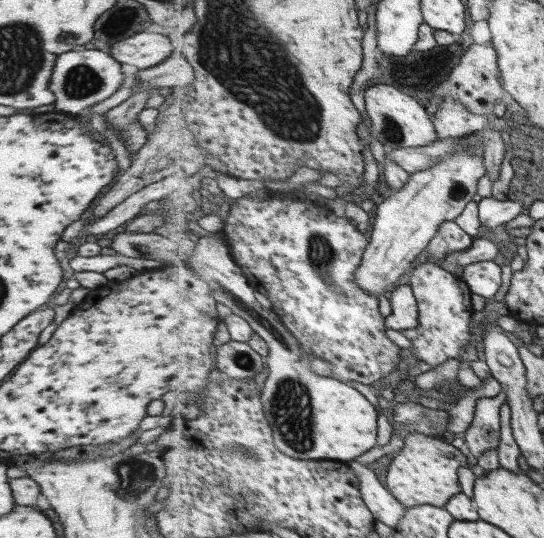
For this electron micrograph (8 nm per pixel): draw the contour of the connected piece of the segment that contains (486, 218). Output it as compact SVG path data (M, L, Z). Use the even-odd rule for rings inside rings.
M493 198L481 199L479 216L484 228L500 227L522 215L522 203L519 200L499 201Z

